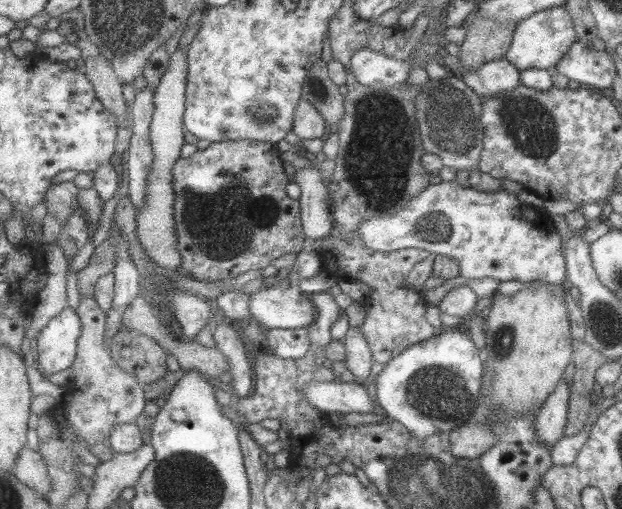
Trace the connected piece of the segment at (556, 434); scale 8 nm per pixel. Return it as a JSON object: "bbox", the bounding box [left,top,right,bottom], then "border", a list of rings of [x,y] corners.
{"bbox":[537,382,570,449],"border":[[[561,382],[553,396],[549,397],[541,412],[537,415],[539,437],[551,449],[565,434],[570,401],[569,382]]]}

